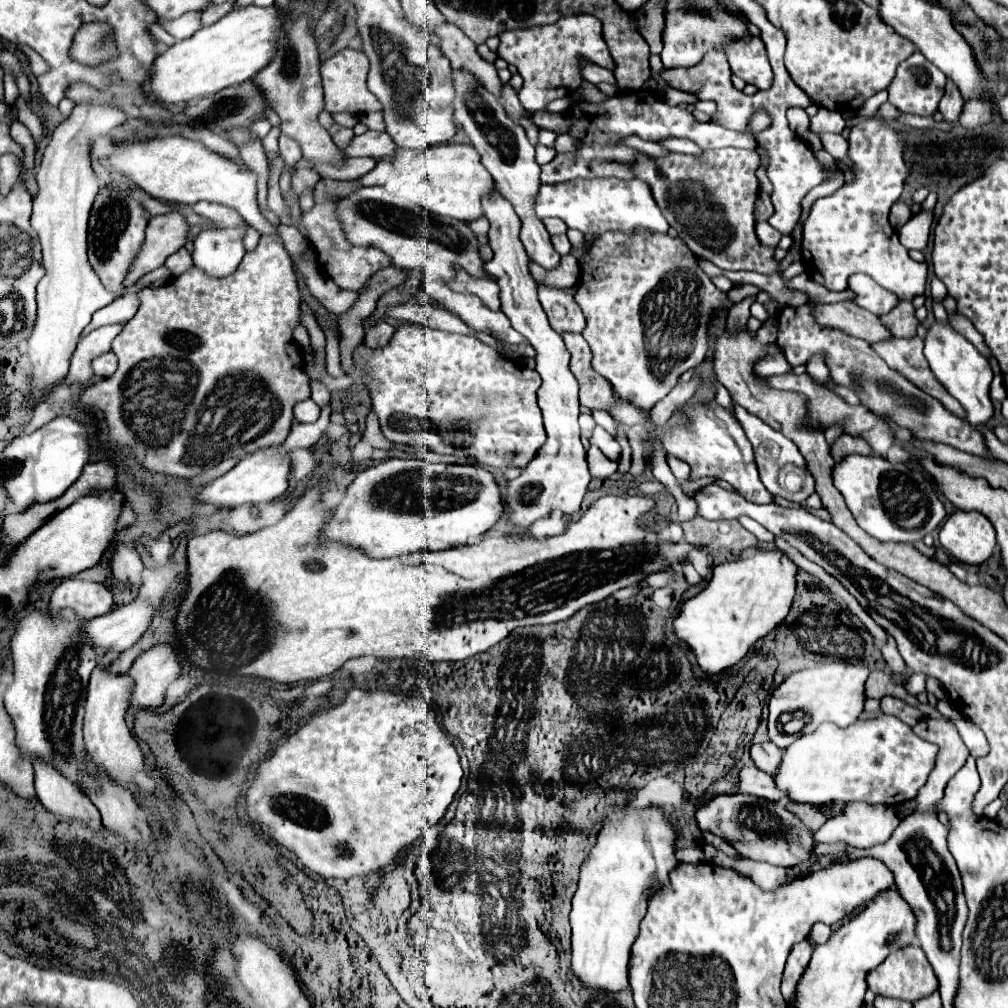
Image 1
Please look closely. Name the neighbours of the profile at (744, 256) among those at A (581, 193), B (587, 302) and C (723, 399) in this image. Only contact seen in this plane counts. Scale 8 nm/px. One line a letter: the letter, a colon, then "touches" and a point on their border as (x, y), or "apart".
A: touches (654, 199)
B: touches (687, 246)
C: apart

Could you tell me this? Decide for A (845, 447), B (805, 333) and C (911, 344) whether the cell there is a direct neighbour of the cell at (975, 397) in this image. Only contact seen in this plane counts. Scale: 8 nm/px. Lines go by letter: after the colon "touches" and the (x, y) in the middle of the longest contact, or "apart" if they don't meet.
A: apart
B: touches (969, 422)
C: touches (939, 381)

